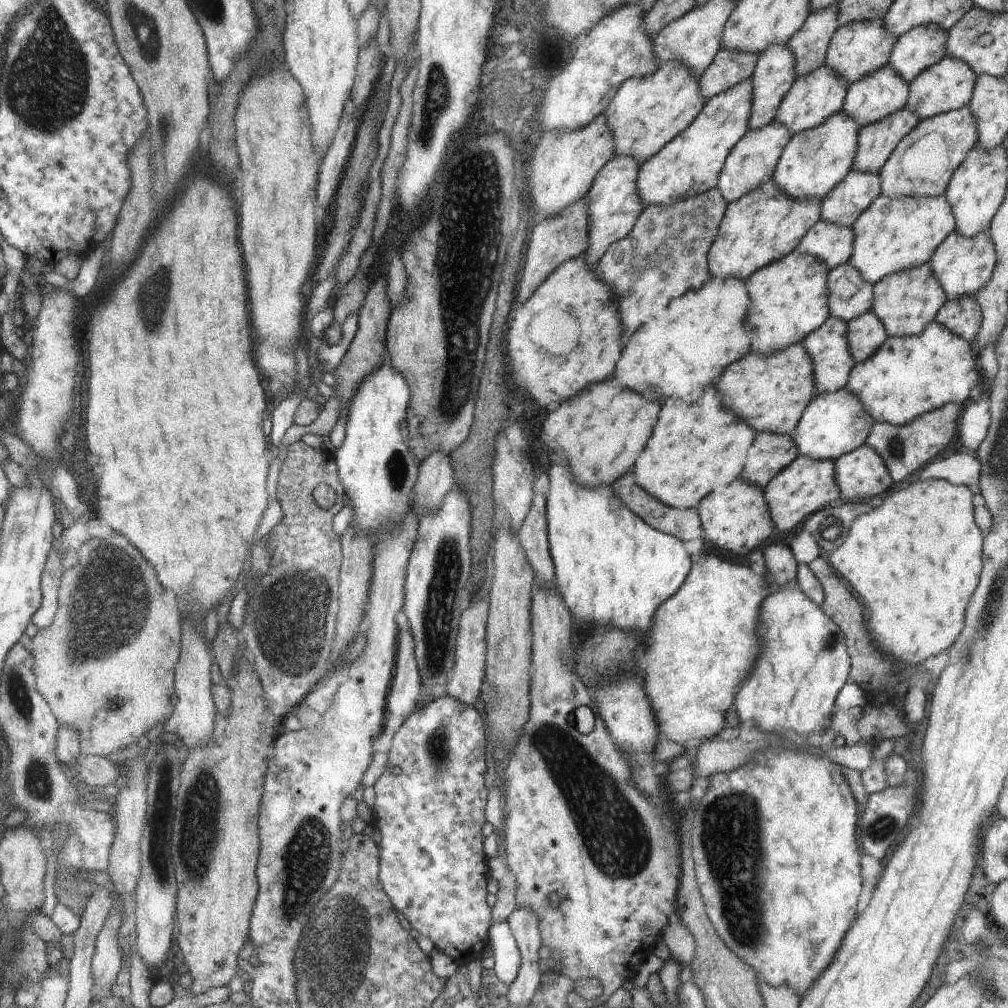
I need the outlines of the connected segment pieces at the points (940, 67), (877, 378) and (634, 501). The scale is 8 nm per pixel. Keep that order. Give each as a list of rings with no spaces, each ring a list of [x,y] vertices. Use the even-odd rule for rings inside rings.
[[[944,55],[934,66],[927,68],[910,83],[910,96],[907,98],[906,107],[909,111],[919,116],[919,120],[935,117],[951,110],[962,109],[970,105],[974,98],[975,71],[961,58]]]
[[[934,320],[919,335],[888,337],[870,360],[855,363],[845,388],[858,396],[875,421],[898,426],[944,405],[962,404],[978,378],[968,341]]]
[[[632,470],[616,480],[611,487],[631,511],[656,530],[685,541],[702,539],[703,523],[697,508],[679,509],[660,502],[635,481]]]

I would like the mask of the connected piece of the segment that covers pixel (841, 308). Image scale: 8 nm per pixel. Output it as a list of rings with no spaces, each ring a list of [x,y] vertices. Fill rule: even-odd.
[[[850,262],[829,270],[827,278],[830,316],[844,319],[859,317],[873,305],[873,284],[865,281]]]

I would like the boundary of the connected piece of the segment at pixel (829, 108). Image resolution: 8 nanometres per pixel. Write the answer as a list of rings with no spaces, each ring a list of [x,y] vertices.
[[[826,64],[812,69],[810,73],[798,75],[790,92],[779,105],[775,120],[784,123],[791,136],[804,129],[816,128],[843,110],[848,88],[850,88],[849,82],[837,75]]]

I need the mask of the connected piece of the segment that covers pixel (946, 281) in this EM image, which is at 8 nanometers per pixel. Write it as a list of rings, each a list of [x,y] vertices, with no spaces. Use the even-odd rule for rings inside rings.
[[[954,230],[935,250],[929,263],[947,293],[947,300],[956,300],[964,295],[976,296],[986,286],[993,276],[992,270],[998,264],[998,255],[988,230],[970,238]]]

